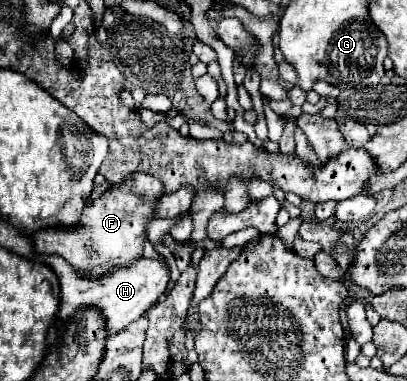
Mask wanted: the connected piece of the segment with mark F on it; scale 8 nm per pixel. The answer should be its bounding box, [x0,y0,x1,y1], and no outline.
[33,174,163,268]

